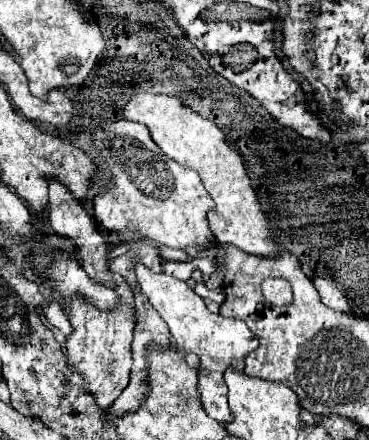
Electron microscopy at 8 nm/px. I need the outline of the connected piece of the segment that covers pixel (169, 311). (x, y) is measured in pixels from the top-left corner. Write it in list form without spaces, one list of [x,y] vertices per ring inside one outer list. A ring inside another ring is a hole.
[[[146,266],[136,268],[138,284],[144,292],[144,296],[150,300],[152,308],[160,314],[160,318],[168,324],[176,348],[186,354],[196,354],[200,358],[200,376],[198,376],[198,392],[202,398],[202,406],[208,412],[210,418],[228,424],[234,420],[230,408],[228,408],[228,388],[224,384],[224,370],[232,368],[242,372],[244,360],[250,354],[250,350],[258,348],[258,338],[250,332],[250,328],[236,318],[224,318],[220,314],[214,314],[208,310],[204,300],[184,282],[174,276],[168,276],[164,272],[154,274]]]

